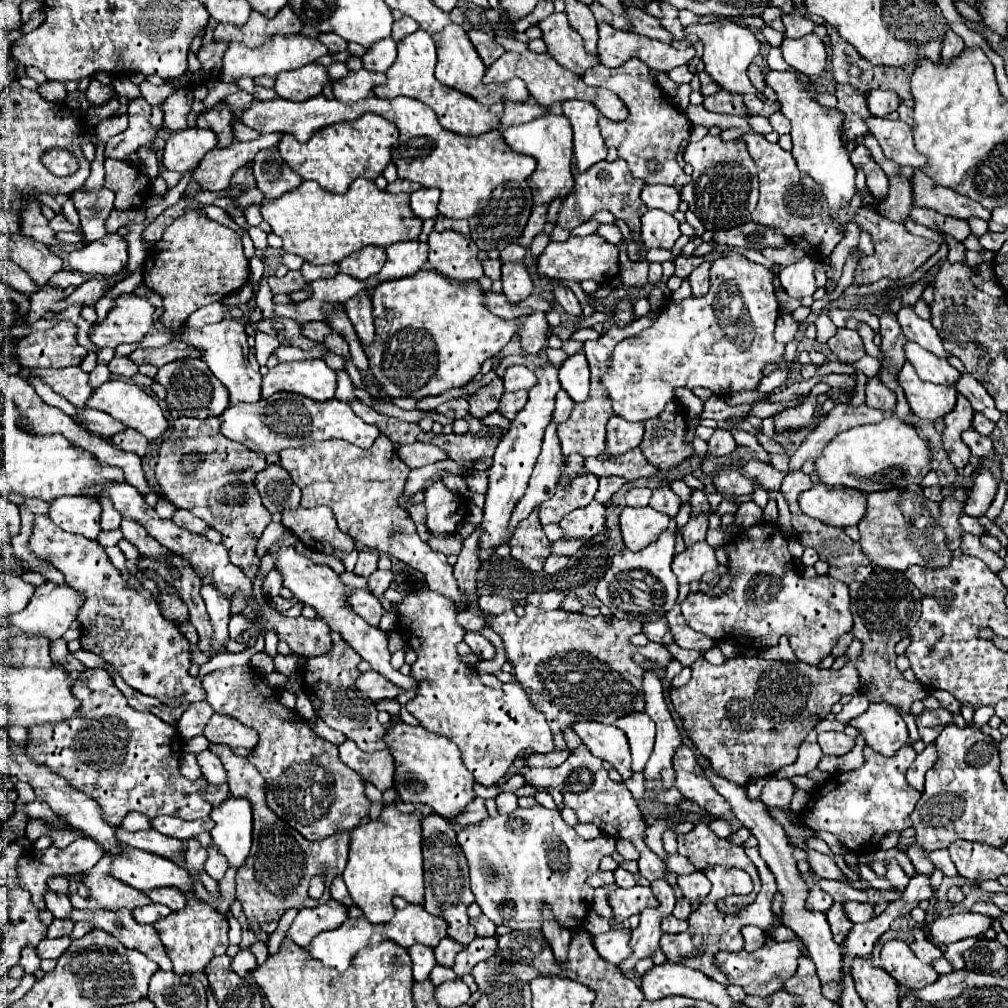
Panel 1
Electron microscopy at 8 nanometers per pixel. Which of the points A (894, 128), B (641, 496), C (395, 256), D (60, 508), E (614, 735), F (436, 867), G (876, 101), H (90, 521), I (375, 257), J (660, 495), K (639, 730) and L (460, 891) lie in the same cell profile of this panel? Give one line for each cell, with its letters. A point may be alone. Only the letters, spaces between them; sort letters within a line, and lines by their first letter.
A
B
C
D H
E
F L
G
I
J
K

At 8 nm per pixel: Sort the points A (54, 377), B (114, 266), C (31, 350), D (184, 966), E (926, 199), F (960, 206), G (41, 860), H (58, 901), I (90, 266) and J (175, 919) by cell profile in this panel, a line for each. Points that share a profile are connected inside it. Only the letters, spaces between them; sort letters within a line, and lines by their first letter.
A
B I
C
D J
E F
G
H

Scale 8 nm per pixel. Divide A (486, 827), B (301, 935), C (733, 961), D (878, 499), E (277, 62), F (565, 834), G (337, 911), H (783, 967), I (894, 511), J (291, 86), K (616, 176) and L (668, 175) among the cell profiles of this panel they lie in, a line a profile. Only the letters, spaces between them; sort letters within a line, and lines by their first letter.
A F
B G
C H
D I
E
J
K
L

